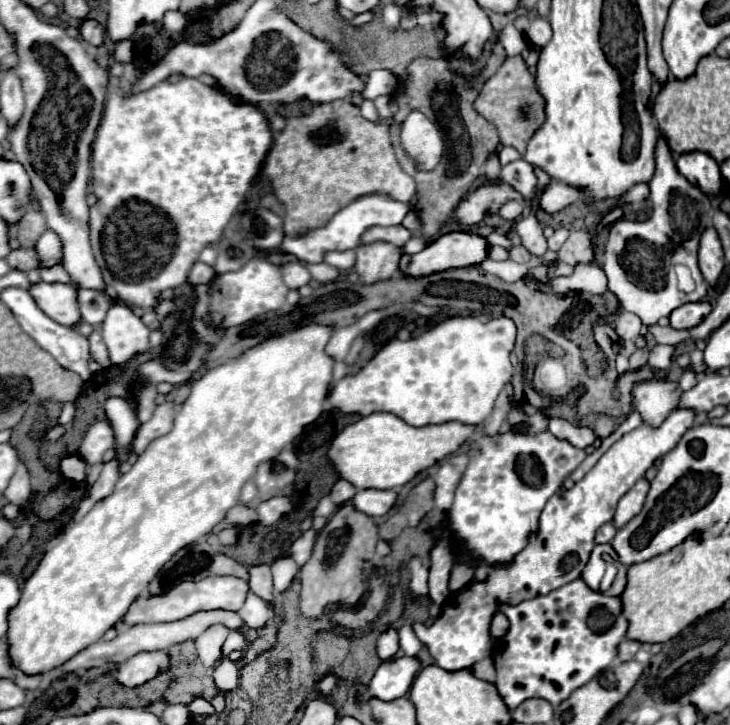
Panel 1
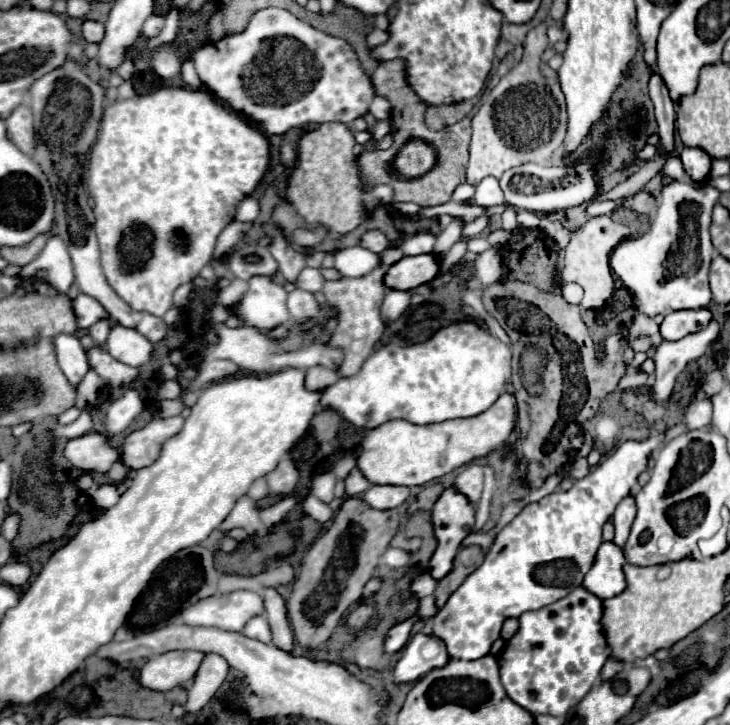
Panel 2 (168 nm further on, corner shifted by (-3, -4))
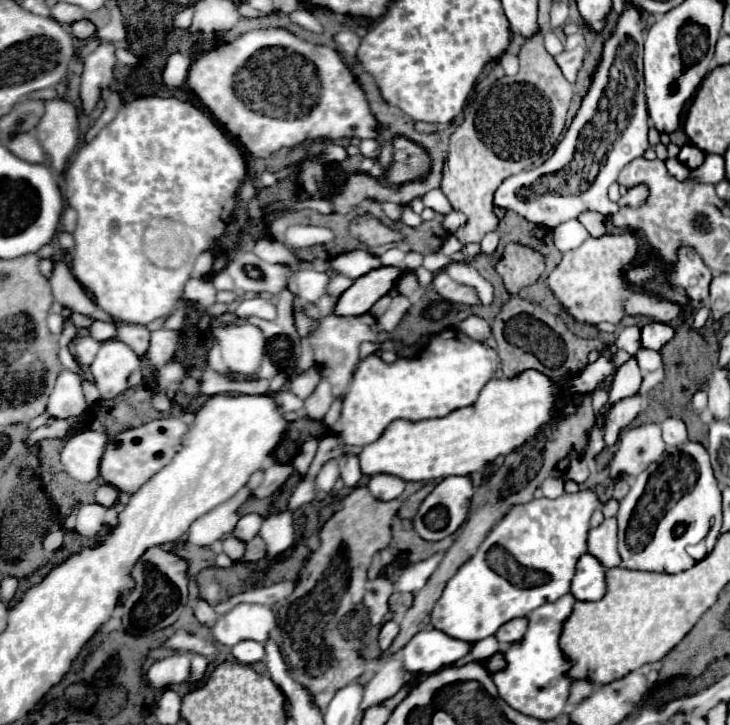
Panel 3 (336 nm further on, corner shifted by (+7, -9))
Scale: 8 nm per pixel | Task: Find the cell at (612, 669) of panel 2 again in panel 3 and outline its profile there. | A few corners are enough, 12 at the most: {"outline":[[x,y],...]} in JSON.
{"outline":[[585,679],[573,681],[569,687],[569,705],[581,703],[593,691]]}

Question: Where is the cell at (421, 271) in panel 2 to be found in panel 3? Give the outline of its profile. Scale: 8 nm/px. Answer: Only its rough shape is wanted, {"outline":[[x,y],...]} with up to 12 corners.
{"outline":[[381,267],[357,277],[333,313],[357,317],[393,289],[401,271]]}

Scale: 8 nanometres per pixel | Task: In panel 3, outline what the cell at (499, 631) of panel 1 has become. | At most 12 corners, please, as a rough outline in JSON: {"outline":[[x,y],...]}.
{"outline":[[527,617],[507,621],[495,633],[499,643],[515,643],[525,635]]}

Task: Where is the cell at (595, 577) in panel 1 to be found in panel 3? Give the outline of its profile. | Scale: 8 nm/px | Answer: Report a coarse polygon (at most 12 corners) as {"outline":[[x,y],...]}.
{"outline":[[589,553],[577,561],[571,595],[599,601],[605,569]]}

